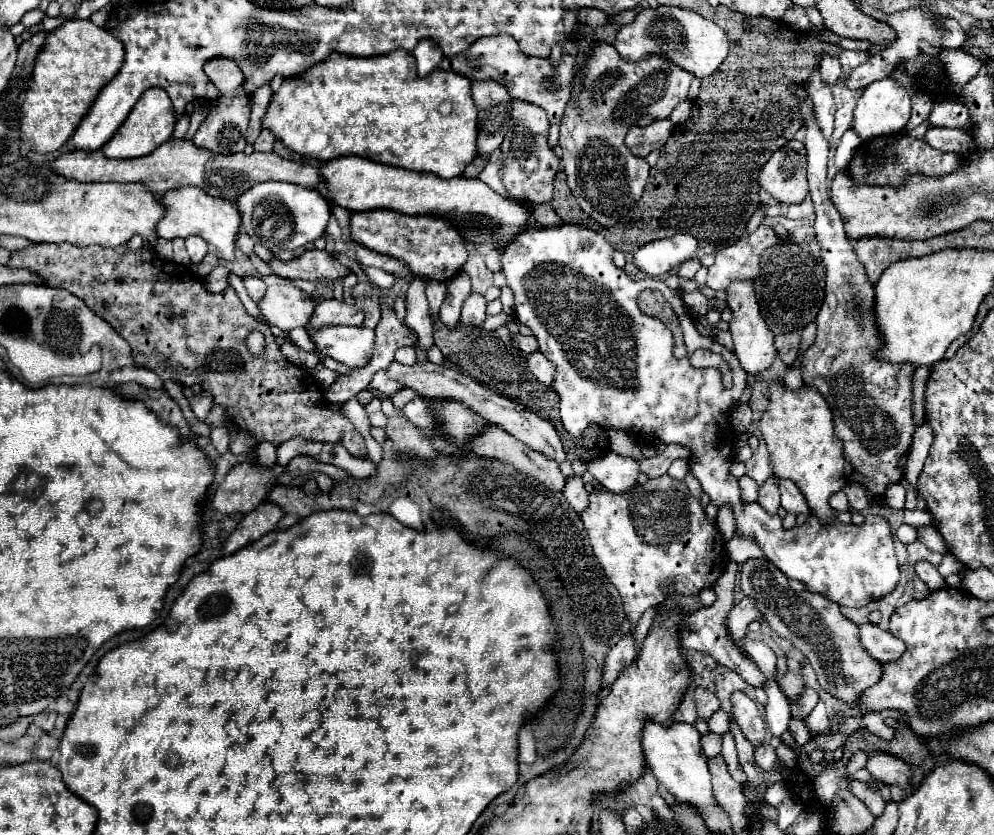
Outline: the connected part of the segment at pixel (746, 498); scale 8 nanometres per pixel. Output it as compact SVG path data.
M741 477L739 479L739 487L741 487L741 501L743 503L755 503L757 501L757 489L759 485L751 479L751 477Z

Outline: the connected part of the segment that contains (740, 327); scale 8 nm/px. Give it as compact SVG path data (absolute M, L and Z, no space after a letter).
M753 281L731 283L731 287L727 287L727 307L733 313L733 319L729 323L729 331L733 335L735 355L737 355L739 363L741 363L743 371L747 371L747 373L765 371L773 363L773 359L777 357L777 349L773 345L773 333L767 329L765 321L761 319L759 303L757 303L755 291L753 291Z

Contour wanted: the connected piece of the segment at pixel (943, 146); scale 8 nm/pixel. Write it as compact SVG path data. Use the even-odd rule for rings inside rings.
M929 127L925 141L939 151L951 151L955 155L969 157L975 151L975 143L971 135L963 129L943 129L943 127Z

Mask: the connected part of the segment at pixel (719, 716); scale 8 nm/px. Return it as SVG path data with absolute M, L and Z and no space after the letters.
M719 709L719 711L709 719L709 731L711 731L711 733L717 733L717 735L721 735L721 737L729 731L729 715L727 715L723 709Z

